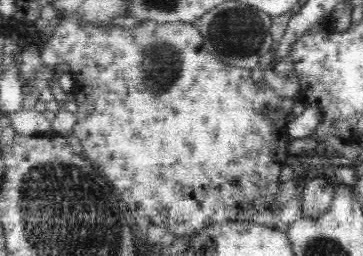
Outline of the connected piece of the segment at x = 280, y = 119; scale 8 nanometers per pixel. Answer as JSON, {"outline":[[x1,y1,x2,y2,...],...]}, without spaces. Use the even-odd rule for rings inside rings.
{"outline":[[59,20,57,27,49,39,39,48,42,63,47,67,54,68,60,63,70,65,69,72,75,79,74,96,78,105,78,112,74,130,71,132,82,146,82,153,92,163,96,163,102,173,106,175,108,183,116,187,116,195,120,195,120,201,126,203,132,217,150,217,154,211,168,211,167,222,164,219,166,232,173,233,174,237,194,237,200,229,212,224,222,223,228,220,250,220,254,215,266,211,271,206,271,200,276,196,278,188,281,187,280,169,288,162,288,145,291,139,287,133,290,117,282,109,280,96,268,84,260,89,252,80,250,69,236,68,218,60,203,47,203,37,200,35,194,23,166,23,162,25,158,20,144,20,142,23,132,27,116,27,115,30,106,30,97,27,84,27,78,25,75,20]]}

